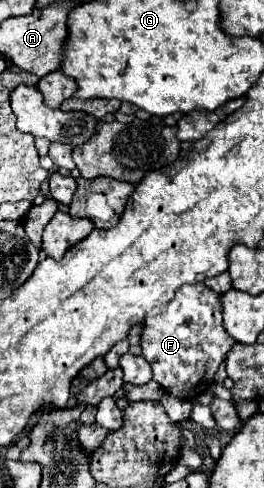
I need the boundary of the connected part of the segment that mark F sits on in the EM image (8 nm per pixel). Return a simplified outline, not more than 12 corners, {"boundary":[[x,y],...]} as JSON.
{"boundary":[[183,285],[143,321],[153,379],[207,391],[235,339],[219,295]]}

